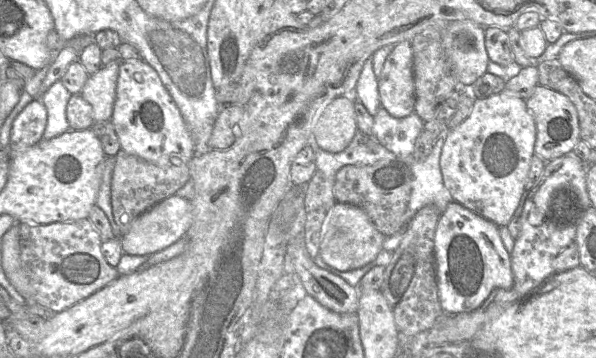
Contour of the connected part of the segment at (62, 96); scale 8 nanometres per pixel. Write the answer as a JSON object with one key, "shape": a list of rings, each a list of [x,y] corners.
{"shape":[[[60,80],[46,91],[41,92],[39,99],[47,109],[47,125],[42,139],[50,140],[70,129],[66,117],[66,107],[71,96]]]}

